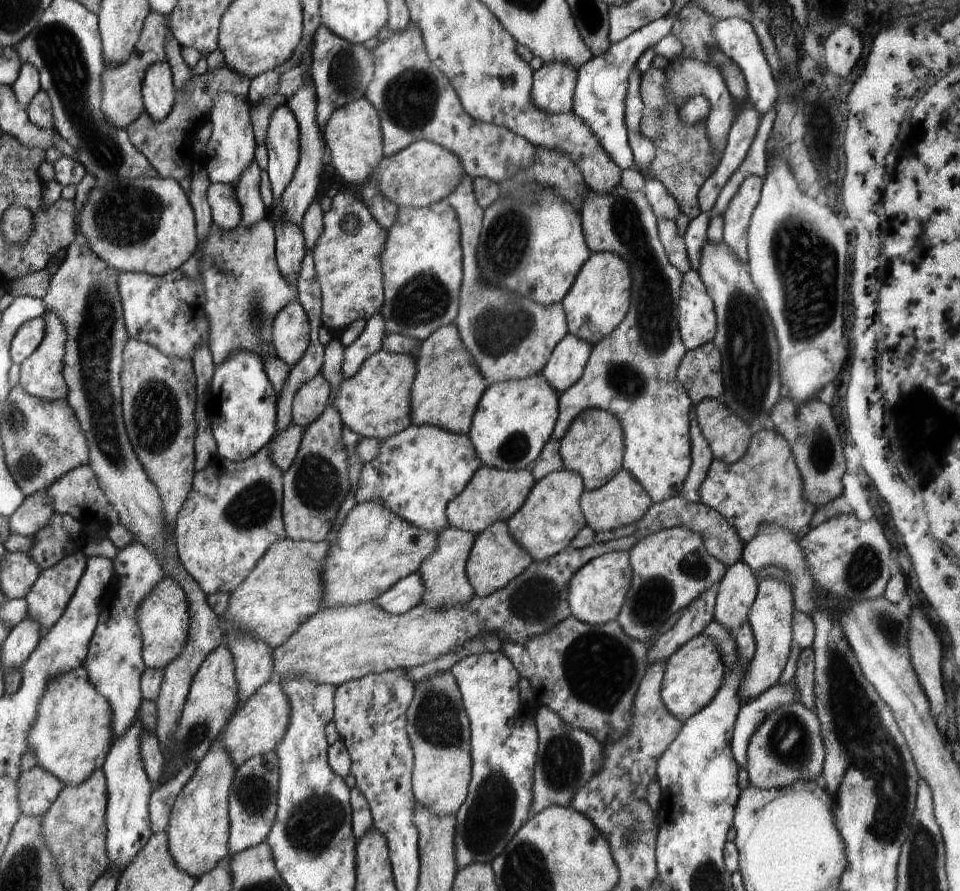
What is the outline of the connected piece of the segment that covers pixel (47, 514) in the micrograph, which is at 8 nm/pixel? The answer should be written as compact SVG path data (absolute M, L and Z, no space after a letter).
M46 492L26 496L26 500L9 518L11 534L16 533L25 537L34 537L45 527L54 514L51 498Z

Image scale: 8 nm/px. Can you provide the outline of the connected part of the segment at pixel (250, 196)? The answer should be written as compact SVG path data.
M254 160L250 166L243 170L243 175L239 182L235 184L235 193L241 208L241 224L250 228L255 222L259 222L264 217L269 218L259 193L261 181L260 165Z

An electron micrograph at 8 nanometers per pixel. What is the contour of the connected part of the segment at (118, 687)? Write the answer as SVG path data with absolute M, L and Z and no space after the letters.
M138 542L120 549L112 562L114 574L102 597L102 610L83 666L89 672L95 689L111 703L114 712L113 734L118 738L138 718L143 699L140 679L147 666L142 658L143 642L137 612L140 602L163 579L164 572L155 554Z

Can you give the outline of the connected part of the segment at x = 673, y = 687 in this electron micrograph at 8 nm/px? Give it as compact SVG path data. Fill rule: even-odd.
M704 633L691 638L667 660L661 688L661 699L665 708L679 721L688 720L708 706L708 703L715 697L717 690L722 686L725 672L726 666L713 640Z

